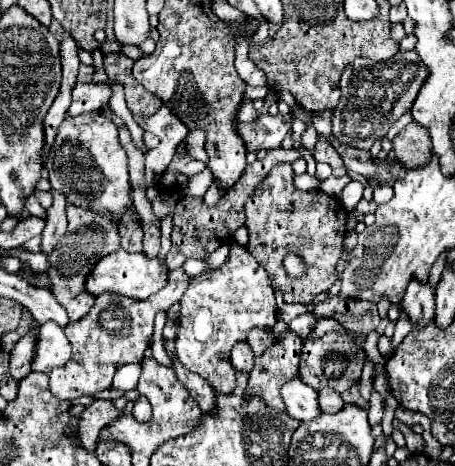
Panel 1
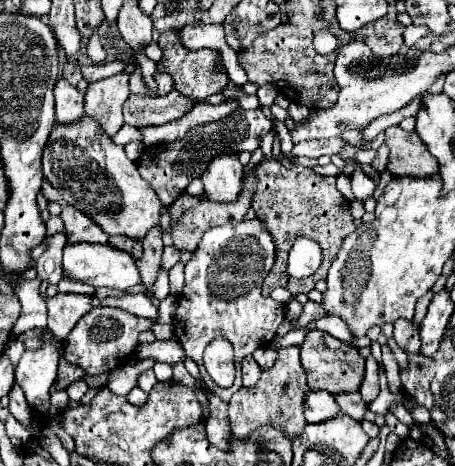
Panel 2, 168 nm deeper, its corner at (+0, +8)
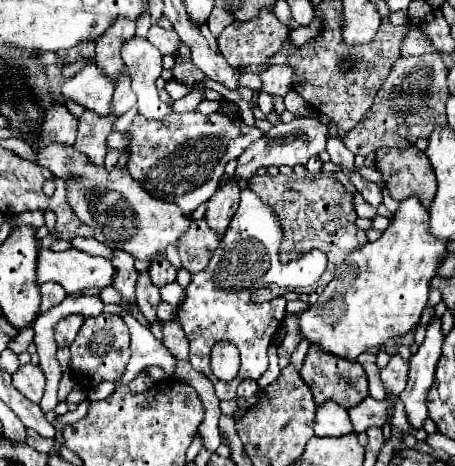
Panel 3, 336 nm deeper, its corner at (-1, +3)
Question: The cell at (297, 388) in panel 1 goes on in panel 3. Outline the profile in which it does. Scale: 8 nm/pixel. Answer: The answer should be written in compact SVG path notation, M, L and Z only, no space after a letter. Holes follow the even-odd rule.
M330 401L316 407L314 433L318 437L340 437L350 431L352 431L352 425L344 407Z

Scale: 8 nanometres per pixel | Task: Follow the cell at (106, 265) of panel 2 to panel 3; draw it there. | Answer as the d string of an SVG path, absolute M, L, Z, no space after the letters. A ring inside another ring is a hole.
M40 249L38 253L38 285L54 281L74 293L78 289L104 289L114 283L118 269L106 257L94 257L84 251L66 249L62 253Z

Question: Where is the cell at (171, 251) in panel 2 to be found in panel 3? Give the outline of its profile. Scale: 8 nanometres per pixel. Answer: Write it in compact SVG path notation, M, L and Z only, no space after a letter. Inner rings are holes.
M160 257L150 267L150 279L156 287L172 283L176 279L176 267L166 257Z

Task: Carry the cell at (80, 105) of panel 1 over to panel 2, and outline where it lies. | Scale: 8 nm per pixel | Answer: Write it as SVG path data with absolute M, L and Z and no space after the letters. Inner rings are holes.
M65 80L55 86L55 112L59 124L73 124L83 114L83 94Z

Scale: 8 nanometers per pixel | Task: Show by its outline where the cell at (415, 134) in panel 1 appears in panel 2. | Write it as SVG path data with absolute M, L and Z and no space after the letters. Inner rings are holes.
M391 126L385 130L385 144L389 146L387 170L391 176L437 176L439 164L429 154L417 132Z

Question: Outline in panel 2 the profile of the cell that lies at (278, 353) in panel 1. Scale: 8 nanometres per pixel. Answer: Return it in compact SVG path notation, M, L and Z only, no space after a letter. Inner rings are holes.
M279 348L279 358L271 370L263 370L259 382L253 388L241 388L233 394L229 400L229 420L231 430L237 440L249 440L251 434L259 426L275 426L279 428L289 440L303 434L303 428L307 426L307 420L303 416L303 400L305 392L309 390L305 370L299 362L299 348Z

